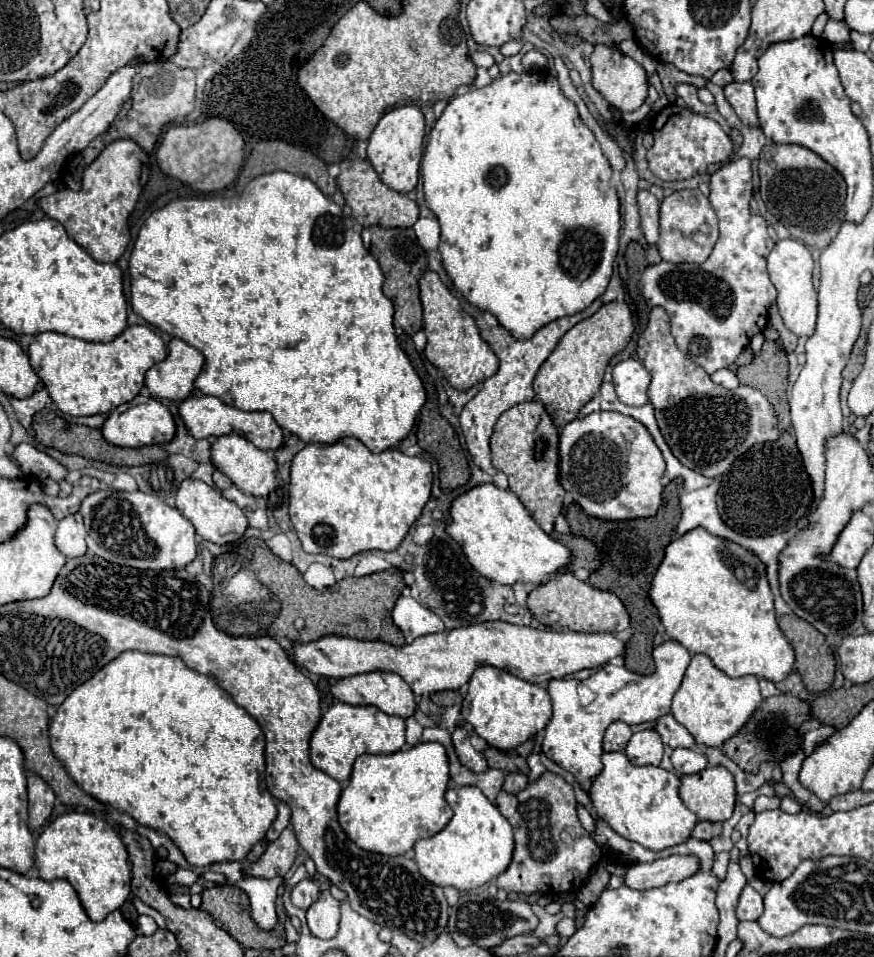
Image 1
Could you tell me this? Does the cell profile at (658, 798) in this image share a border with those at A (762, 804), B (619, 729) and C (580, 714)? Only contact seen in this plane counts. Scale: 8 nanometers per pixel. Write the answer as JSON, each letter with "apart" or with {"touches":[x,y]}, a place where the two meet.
{"A":"apart","B":{"touches":[614,752]},"C":{"touches":[598,775]}}

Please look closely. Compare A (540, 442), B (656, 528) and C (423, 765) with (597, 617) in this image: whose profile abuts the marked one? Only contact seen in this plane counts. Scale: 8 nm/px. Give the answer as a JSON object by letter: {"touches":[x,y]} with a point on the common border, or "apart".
{"A":"apart","B":{"touches":[616,596]},"C":"apart"}

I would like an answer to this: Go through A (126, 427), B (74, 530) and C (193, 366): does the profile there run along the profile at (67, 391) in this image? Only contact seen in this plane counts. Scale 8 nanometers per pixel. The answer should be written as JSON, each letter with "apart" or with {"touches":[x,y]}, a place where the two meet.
{"A":{"touches":[124,403]},"B":"apart","C":{"touches":[155,364]}}

